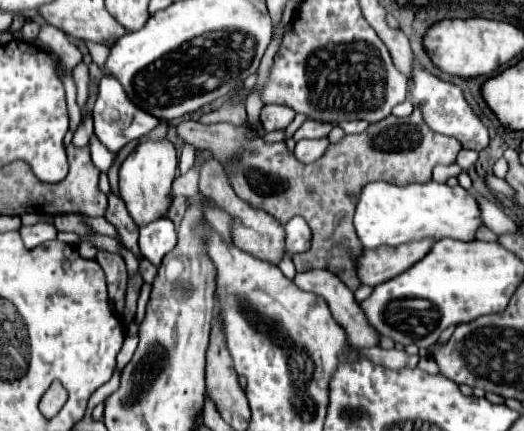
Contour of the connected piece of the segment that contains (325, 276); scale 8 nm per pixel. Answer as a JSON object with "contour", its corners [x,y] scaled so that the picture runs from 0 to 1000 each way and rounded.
{"contour":[[[624,626],[574,631],[563,636],[559,659],[578,677],[616,687],[635,738],[662,766],[662,784],[674,803],[681,798],[689,807],[719,803],[719,770],[700,747],[689,710],[674,691],[674,677],[662,673],[662,664],[655,664],[651,650],[639,645],[632,631]]]}

